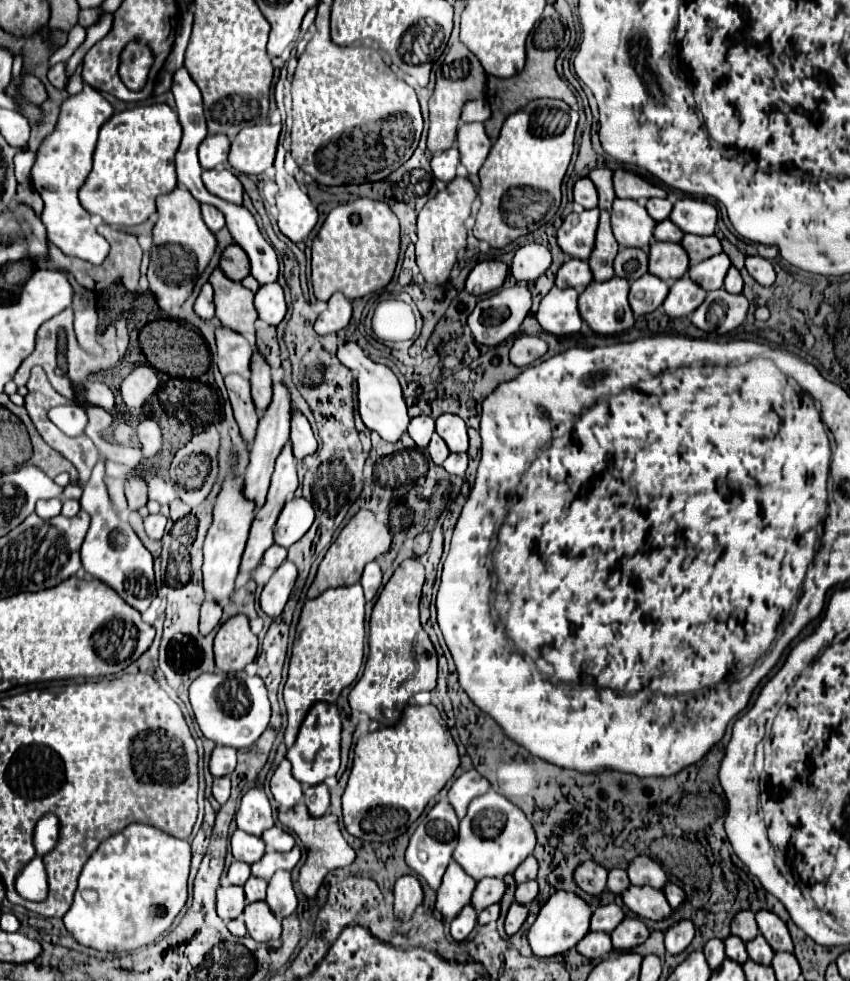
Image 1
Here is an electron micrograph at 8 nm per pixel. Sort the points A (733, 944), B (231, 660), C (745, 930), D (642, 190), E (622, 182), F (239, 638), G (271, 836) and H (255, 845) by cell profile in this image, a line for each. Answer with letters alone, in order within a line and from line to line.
A
B F
C
D E
G
H

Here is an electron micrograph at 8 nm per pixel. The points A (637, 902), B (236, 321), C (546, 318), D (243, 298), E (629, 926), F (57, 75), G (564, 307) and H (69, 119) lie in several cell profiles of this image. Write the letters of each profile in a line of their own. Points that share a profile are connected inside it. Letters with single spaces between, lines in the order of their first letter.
A
B D
C G
E
F
H

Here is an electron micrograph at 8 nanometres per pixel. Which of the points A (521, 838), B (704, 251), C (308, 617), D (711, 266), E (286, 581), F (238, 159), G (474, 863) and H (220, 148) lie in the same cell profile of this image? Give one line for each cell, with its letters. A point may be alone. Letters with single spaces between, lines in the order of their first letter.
A G
B
C
D
E
F
H

